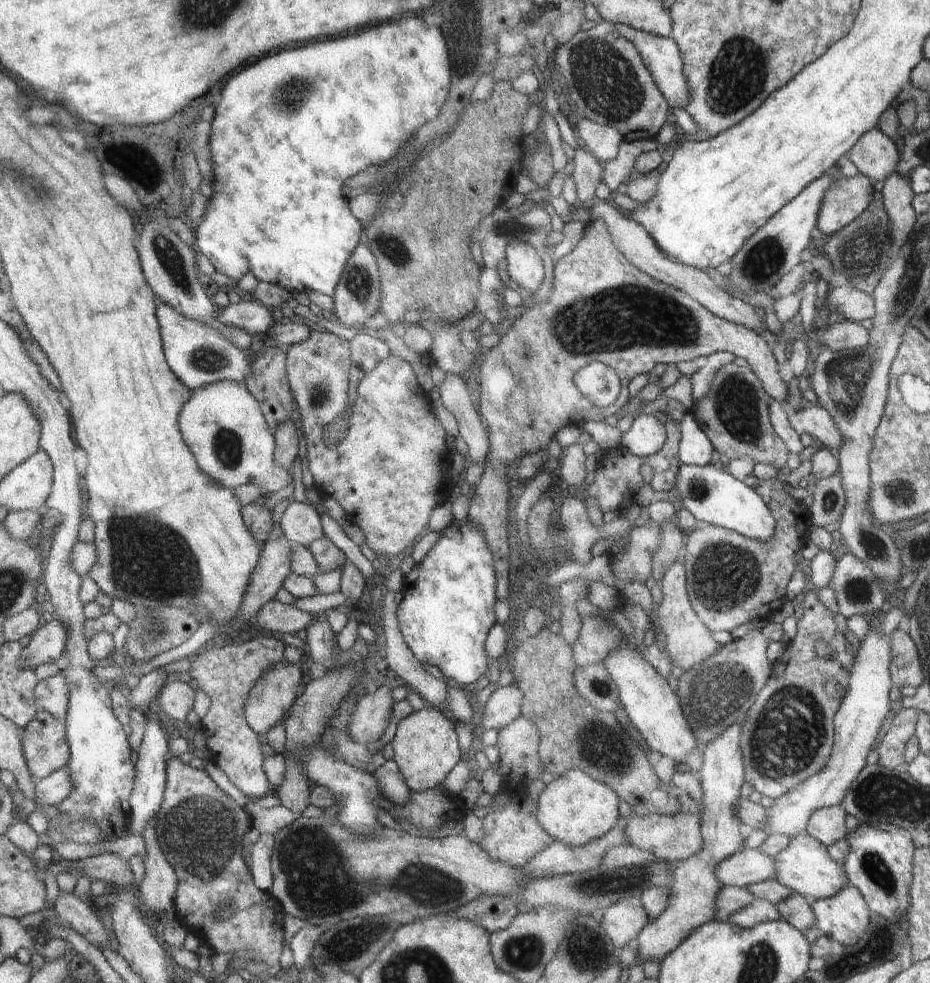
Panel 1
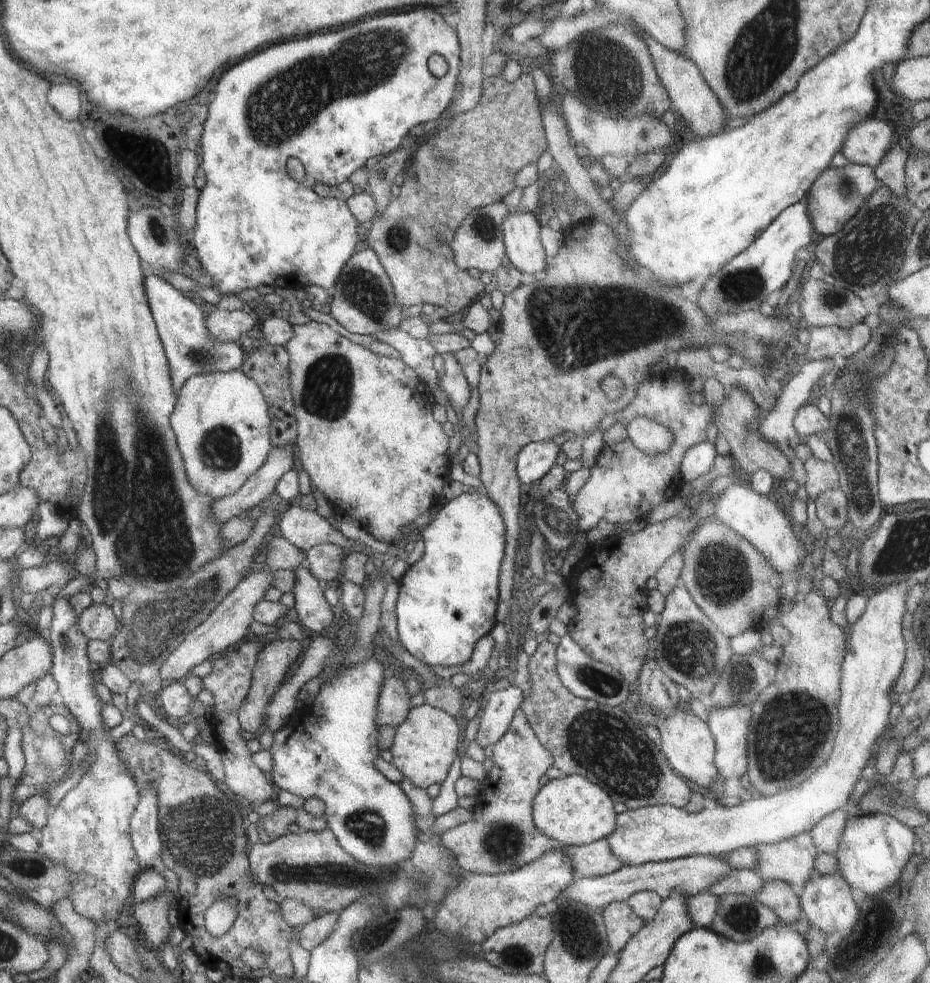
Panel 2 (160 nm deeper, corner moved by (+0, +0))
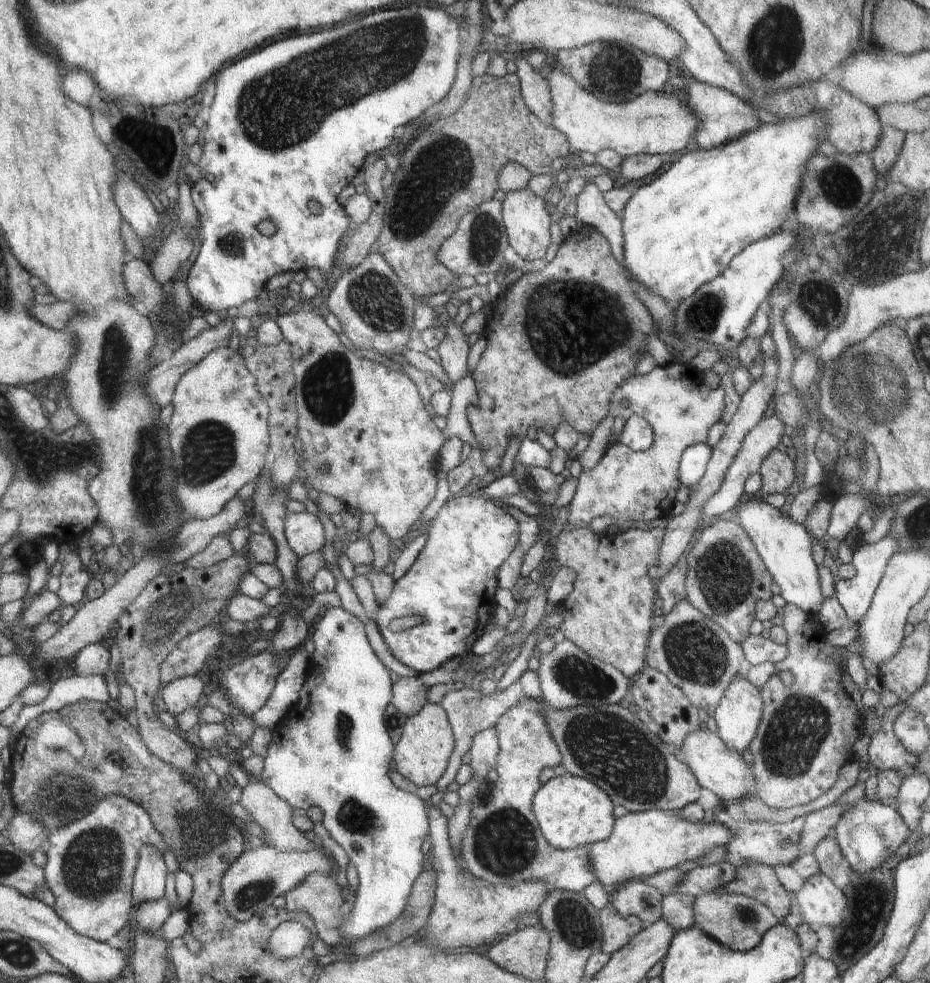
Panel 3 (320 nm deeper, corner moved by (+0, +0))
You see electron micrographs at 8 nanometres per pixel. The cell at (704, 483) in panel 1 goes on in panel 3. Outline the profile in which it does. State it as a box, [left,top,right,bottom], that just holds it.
[737,497,826,616]

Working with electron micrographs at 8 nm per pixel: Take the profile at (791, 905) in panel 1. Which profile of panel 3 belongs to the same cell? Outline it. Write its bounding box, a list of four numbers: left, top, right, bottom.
[710,862,794,924]

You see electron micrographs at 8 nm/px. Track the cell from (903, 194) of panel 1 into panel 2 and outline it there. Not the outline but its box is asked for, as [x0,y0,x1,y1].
[875,142,909,197]

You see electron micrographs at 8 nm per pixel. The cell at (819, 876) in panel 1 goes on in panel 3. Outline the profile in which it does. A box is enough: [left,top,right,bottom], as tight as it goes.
[714,808,806,868]

